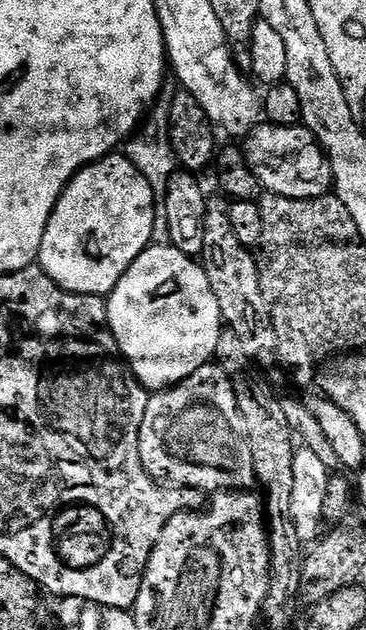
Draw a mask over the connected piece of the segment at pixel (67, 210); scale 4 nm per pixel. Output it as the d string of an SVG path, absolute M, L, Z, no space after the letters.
M117 151L78 169L57 198L53 213L45 224L41 250L37 253L41 270L67 293L111 293L122 275L129 270L131 263L148 249L154 240L155 193L153 197L152 188L154 189L154 186L148 176L142 171L133 172L129 164L126 164L126 158Z

